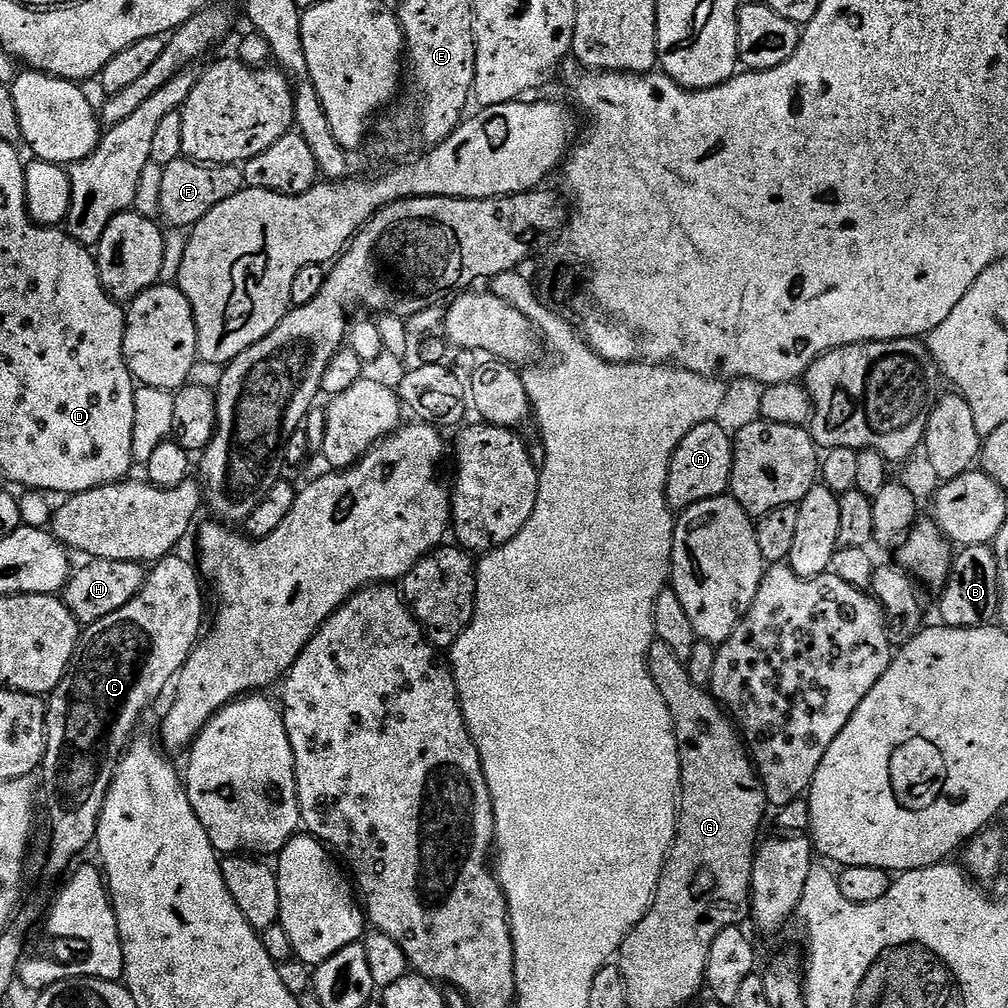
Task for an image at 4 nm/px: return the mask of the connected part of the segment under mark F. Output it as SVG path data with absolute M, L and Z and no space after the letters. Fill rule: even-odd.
M181 158L163 165L160 174L160 210L159 219L165 225L176 230L191 230L196 223L214 206L226 202L226 198L234 198L234 194L243 192L244 170L234 164L197 164L194 160Z

